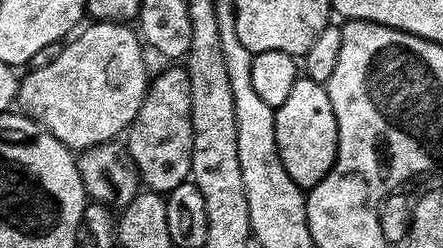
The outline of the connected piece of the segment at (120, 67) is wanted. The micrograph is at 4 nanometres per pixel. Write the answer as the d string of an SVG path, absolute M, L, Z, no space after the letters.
M109 20L91 22L88 25L83 33L80 31L63 44L61 54L57 54L49 66L31 68L28 76L24 75L19 81L18 107L72 150L84 150L122 137L130 128L133 118L137 118L137 110L141 110L141 102L149 83L149 73L143 57L145 48L140 33L134 27Z

